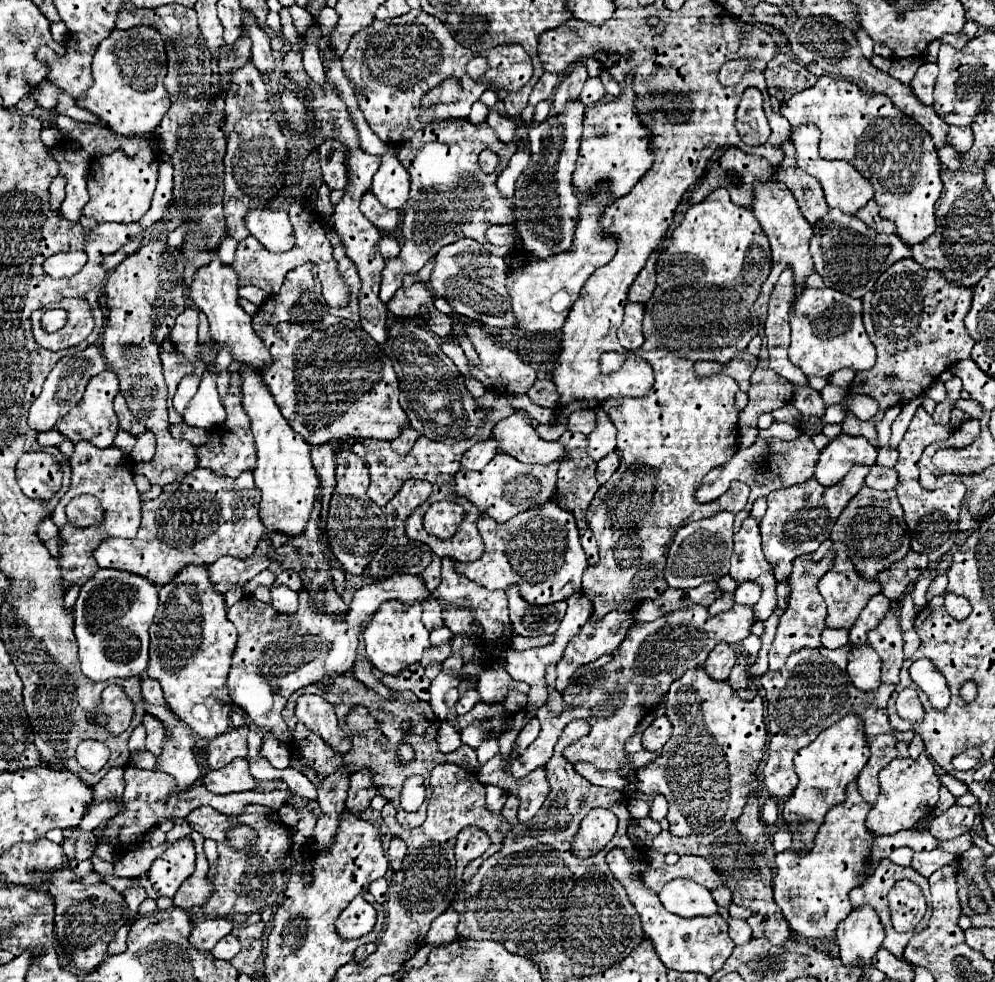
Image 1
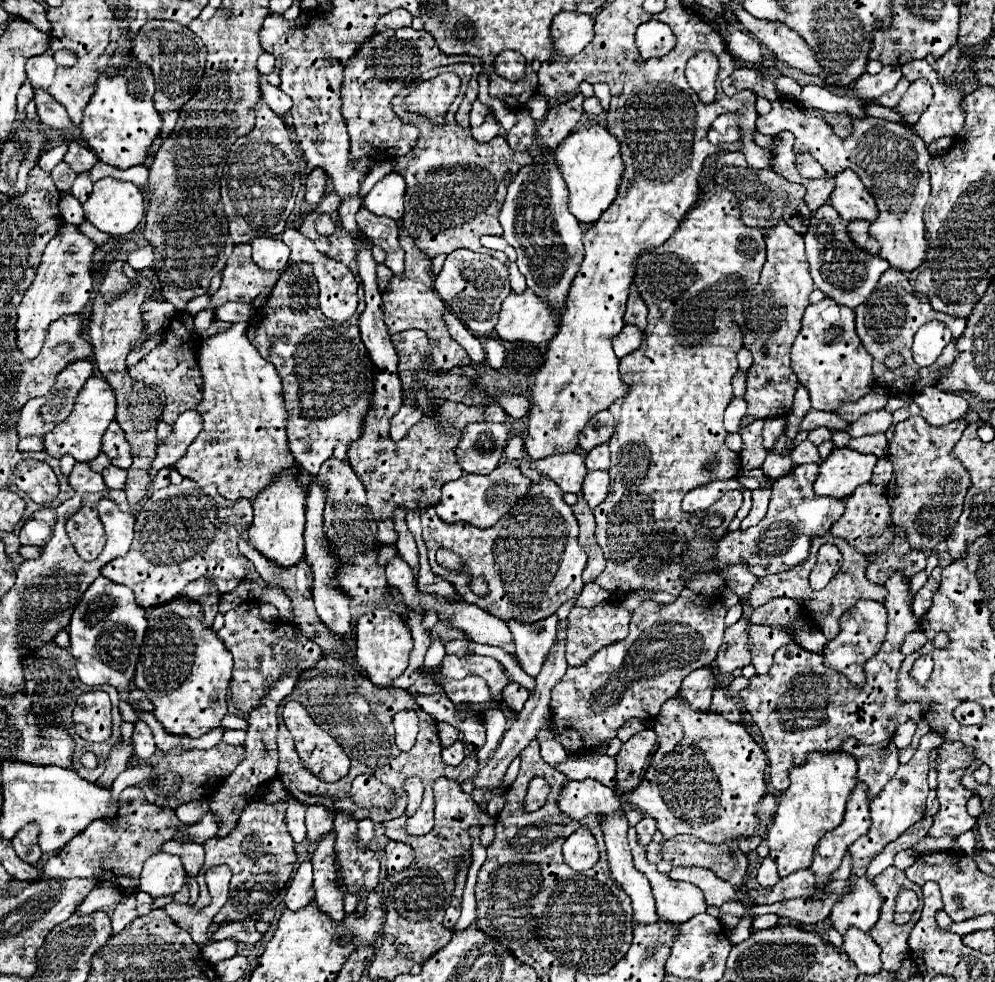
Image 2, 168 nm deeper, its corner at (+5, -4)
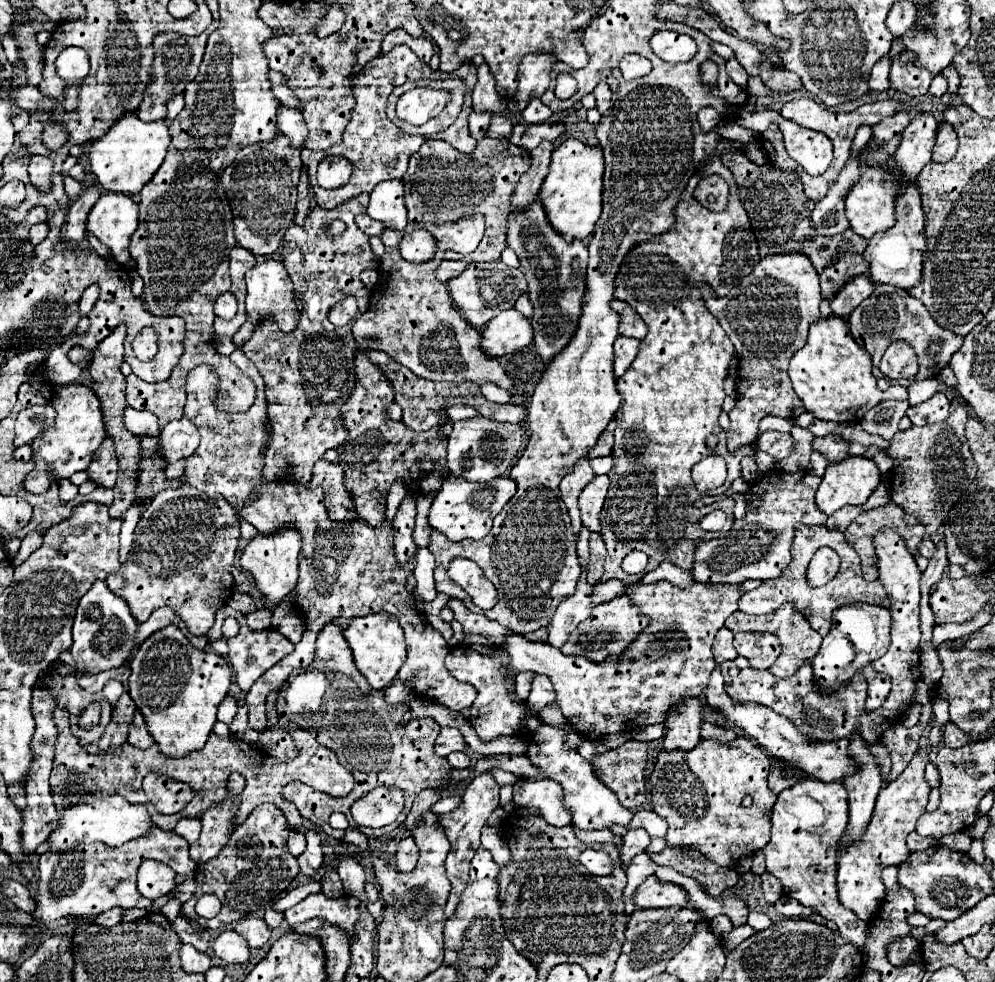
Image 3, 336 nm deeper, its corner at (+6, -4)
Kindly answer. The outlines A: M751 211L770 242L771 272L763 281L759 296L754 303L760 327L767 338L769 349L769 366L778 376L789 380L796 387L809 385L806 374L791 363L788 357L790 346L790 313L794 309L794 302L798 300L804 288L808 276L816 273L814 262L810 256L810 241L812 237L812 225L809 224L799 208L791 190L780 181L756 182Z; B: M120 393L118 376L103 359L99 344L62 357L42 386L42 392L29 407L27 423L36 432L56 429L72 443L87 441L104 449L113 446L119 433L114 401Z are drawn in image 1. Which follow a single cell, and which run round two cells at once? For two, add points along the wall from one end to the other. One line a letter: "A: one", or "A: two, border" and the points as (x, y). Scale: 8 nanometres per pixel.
A: two, border (791, 310), (789, 307), (795, 290), (793, 276), (787, 267), (773, 286), (762, 328)
B: two, border (108, 368), (97, 373), (86, 384), (80, 400), (54, 425), (54, 428)

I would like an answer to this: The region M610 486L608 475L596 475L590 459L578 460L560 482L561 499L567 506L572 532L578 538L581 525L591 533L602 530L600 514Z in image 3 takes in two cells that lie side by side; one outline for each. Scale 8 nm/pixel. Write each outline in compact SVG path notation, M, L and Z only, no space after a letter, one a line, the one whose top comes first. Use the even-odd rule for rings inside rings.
M584 458L578 460L578 464L572 467L570 473L567 473L560 482L561 499L567 506L572 532L574 537L578 538L581 532L581 517L578 507L578 499L585 487L595 478L593 469L590 466L590 459Z
M595 475L592 482L585 487L578 499L578 507L583 526L591 533L602 530L600 514L610 486L608 475Z

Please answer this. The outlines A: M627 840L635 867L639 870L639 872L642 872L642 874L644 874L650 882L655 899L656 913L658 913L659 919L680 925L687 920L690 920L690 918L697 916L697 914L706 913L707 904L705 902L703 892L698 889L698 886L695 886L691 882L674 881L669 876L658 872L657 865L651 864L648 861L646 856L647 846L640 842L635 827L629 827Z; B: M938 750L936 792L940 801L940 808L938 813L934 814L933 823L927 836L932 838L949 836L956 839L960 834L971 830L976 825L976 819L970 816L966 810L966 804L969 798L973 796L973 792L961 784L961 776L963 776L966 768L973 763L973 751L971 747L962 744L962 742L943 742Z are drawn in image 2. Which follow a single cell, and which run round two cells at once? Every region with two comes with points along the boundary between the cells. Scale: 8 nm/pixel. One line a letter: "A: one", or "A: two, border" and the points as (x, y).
A: one
B: one

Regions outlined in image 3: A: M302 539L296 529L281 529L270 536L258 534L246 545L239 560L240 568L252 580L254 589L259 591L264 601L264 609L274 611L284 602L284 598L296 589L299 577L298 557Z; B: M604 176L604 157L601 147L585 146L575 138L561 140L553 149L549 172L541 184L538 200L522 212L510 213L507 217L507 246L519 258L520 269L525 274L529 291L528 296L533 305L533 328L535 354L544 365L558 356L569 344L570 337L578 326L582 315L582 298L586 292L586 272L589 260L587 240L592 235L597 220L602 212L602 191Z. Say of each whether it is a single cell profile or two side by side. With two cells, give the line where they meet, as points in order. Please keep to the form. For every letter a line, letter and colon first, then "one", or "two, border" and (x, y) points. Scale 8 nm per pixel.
A: one
B: two, border (538, 199), (544, 209), (548, 223), (558, 234), (567, 240), (581, 239), (586, 242)

